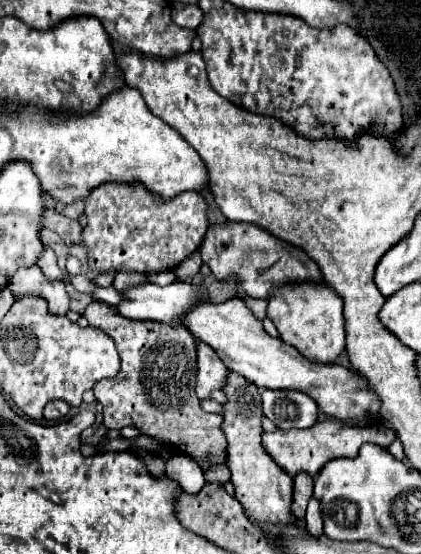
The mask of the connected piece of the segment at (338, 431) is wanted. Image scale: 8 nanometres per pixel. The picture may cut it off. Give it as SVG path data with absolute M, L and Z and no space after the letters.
M338 419L332 421L322 421L316 423L310 429L294 429L294 431L274 431L274 433L264 433L262 441L264 447L268 451L268 455L290 475L294 477L296 471L306 471L310 477L316 477L318 471L332 459L338 457L356 457L358 449L362 443L376 443L380 447L388 447L394 441L394 433L386 427L378 425L350 425L350 423L342 423Z

